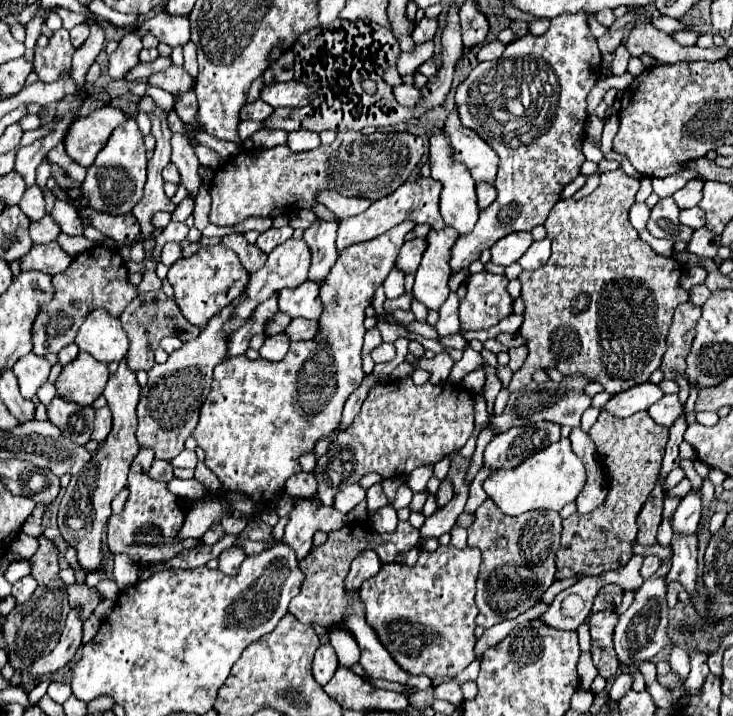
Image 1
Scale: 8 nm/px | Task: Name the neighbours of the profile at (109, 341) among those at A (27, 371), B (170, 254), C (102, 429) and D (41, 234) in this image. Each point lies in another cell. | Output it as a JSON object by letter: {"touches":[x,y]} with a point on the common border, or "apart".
{"A":"apart","B":"apart","C":"apart","D":"apart"}

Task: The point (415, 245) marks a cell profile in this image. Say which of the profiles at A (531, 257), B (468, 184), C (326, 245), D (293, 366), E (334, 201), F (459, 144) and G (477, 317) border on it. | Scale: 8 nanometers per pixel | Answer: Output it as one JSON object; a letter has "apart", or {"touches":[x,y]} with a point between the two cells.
{"A":"apart","B":"apart","C":"apart","D":{"touches":[398,253]},"E":"apart","F":"apart","G":"apart"}

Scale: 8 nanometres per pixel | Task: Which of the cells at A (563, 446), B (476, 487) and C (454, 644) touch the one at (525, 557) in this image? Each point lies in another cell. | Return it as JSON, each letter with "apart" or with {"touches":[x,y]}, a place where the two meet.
{"A":{"touches":[520,513]},"B":{"touches":[480,505]},"C":{"touches":[476,580]}}

